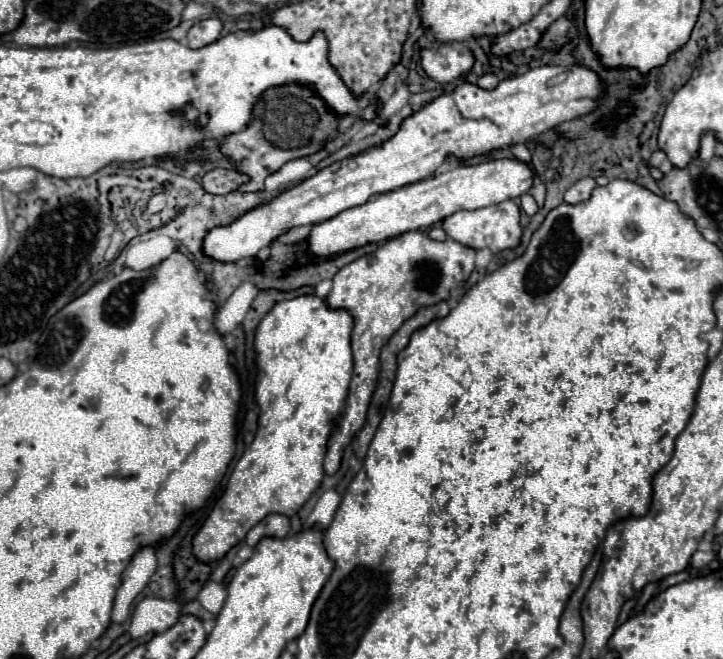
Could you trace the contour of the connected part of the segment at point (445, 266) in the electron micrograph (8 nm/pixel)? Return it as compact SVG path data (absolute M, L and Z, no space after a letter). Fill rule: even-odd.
M406 231L404 235L384 241L374 253L362 255L348 263L334 275L334 287L326 297L332 309L346 309L354 317L352 331L352 353L354 353L354 375L350 381L350 393L346 409L336 421L336 429L328 443L324 459L326 475L334 475L340 467L344 445L362 429L366 421L366 409L376 387L380 371L380 349L398 331L404 319L412 317L424 305L436 305L448 299L452 287L460 287L474 269L476 249L466 247L454 239L434 241L422 231Z

